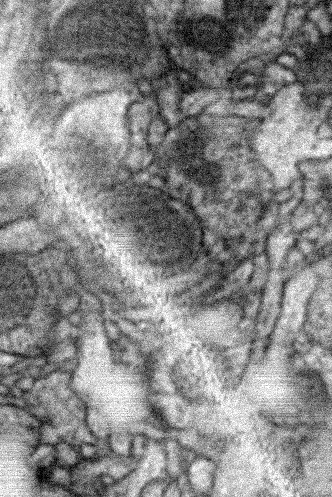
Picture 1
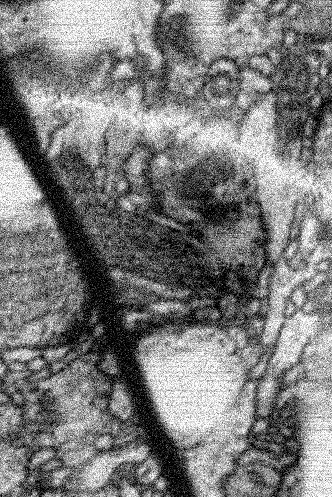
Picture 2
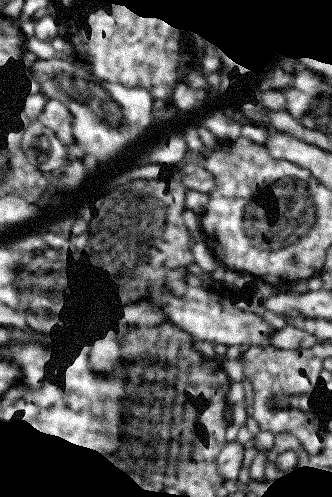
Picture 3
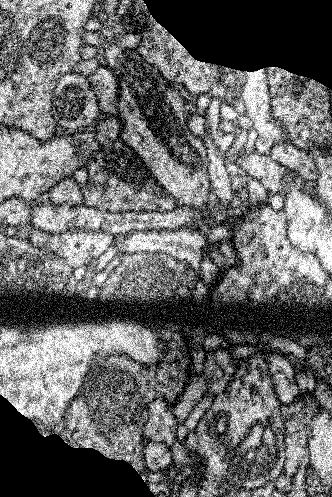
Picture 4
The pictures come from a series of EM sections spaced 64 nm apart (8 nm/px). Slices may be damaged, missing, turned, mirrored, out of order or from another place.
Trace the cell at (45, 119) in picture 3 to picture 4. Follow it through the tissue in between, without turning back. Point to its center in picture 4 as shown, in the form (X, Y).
(103, 81)

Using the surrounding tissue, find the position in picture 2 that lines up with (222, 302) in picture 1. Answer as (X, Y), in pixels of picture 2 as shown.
(234, 328)

